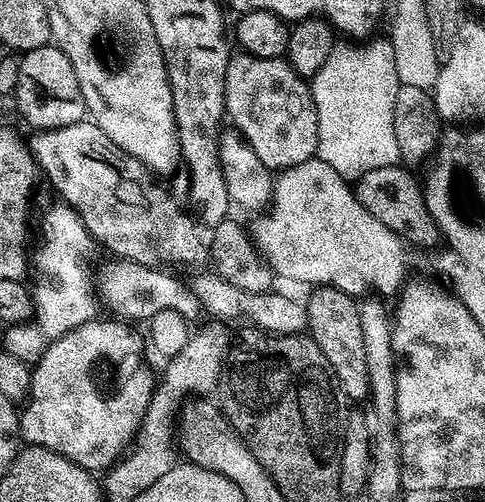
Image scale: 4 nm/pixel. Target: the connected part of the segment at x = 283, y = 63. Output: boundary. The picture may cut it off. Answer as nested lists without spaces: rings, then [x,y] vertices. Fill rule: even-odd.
[[[235,52],[230,58],[224,75],[226,113],[234,121],[233,128],[245,137],[246,142],[256,151],[256,159],[271,171],[294,169],[300,163],[311,160],[318,151],[318,120],[316,103],[307,78],[298,74],[290,62],[281,58],[260,59],[251,53]]]

